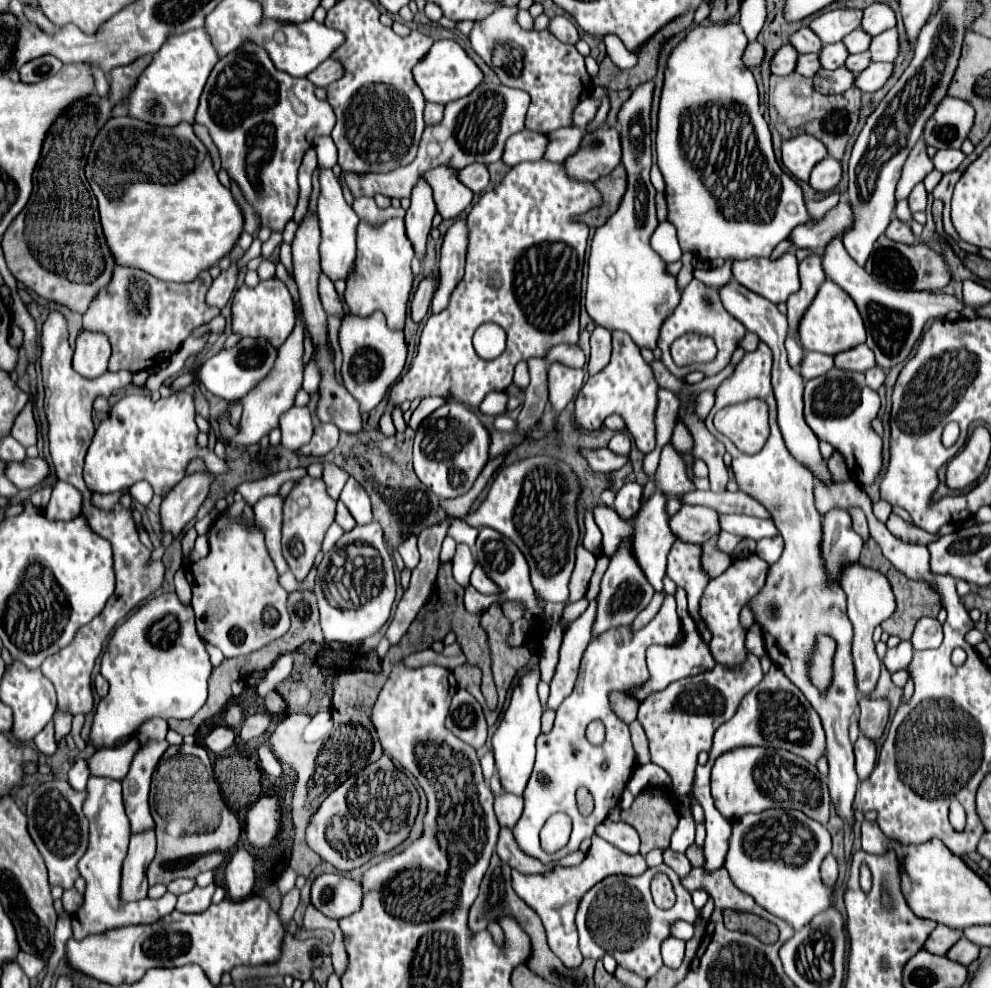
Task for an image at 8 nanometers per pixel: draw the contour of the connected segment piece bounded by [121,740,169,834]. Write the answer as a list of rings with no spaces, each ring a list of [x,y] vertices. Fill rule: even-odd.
[[[149,740],[139,746],[135,752],[127,776],[121,780],[123,784],[123,804],[127,818],[131,822],[131,834],[141,834],[155,828],[155,822],[149,812],[149,790],[153,770],[169,748],[167,740]]]

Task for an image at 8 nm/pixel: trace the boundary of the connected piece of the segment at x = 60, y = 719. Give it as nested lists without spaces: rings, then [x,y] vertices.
[[[59,712],[59,714],[55,714],[55,740],[57,740],[57,744],[71,732],[71,720],[73,720],[73,716],[69,714],[69,712]]]

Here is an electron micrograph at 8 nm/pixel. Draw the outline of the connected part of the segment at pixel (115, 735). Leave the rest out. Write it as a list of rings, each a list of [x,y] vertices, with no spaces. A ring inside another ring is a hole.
[[[161,594],[143,604],[133,616],[129,616],[111,636],[107,650],[101,658],[101,674],[109,680],[109,694],[99,702],[91,728],[91,742],[95,748],[113,746],[123,736],[133,736],[137,728],[153,718],[193,718],[207,700],[207,680],[211,676],[211,662],[205,646],[195,628],[193,608],[179,602],[177,594]]]

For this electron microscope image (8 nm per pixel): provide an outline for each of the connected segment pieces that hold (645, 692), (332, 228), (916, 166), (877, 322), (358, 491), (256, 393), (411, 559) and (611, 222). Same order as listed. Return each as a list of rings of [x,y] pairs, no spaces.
[[[677,588],[675,592],[675,598],[677,598],[677,614],[681,618],[681,630],[683,630],[683,638],[679,644],[675,646],[651,646],[647,650],[647,668],[649,668],[649,680],[643,682],[641,686],[633,686],[633,690],[629,690],[629,696],[635,698],[635,700],[645,700],[651,692],[657,692],[657,690],[665,690],[671,682],[675,680],[681,680],[681,678],[687,678],[687,676],[695,676],[695,674],[701,674],[701,672],[707,672],[715,666],[713,662],[713,656],[709,654],[709,648],[707,644],[701,640],[697,628],[695,628],[695,622],[693,618],[689,616],[687,612],[687,594],[685,590]]]
[[[319,168],[319,228],[321,228],[321,246],[319,246],[319,256],[321,256],[321,270],[331,278],[331,280],[345,280],[349,272],[353,270],[353,260],[355,260],[355,232],[359,218],[355,210],[345,202],[341,186],[331,170]]]
[[[919,140],[913,146],[911,154],[907,156],[907,160],[905,160],[901,178],[897,182],[895,198],[897,200],[905,200],[909,196],[909,192],[913,190],[913,186],[919,184],[931,170],[933,170],[933,164],[931,164],[931,158],[925,152],[925,140]]]
[[[833,238],[821,252],[821,266],[829,280],[839,284],[855,302],[867,330],[867,346],[875,354],[875,362],[881,368],[891,368],[899,362],[903,362],[913,346],[917,344],[925,324],[935,318],[945,318],[949,312],[957,310],[961,312],[965,308],[965,302],[961,298],[955,298],[951,294],[935,294],[935,292],[913,292],[913,290],[893,290],[889,286],[883,286],[881,282],[873,280],[865,268],[857,266],[853,258],[849,258],[841,238]]]
[[[349,478],[347,480],[347,484],[345,484],[343,492],[341,492],[341,500],[349,508],[349,512],[355,518],[357,524],[369,524],[373,520],[369,496],[365,494],[363,486],[355,478]]]
[[[296,304],[296,324],[291,336],[287,338],[287,342],[283,342],[283,346],[279,348],[279,356],[277,356],[277,366],[273,366],[273,374],[269,374],[269,378],[263,378],[243,400],[243,416],[241,416],[241,426],[233,428],[227,420],[225,414],[221,416],[221,432],[225,434],[227,442],[231,442],[235,448],[239,446],[249,446],[249,444],[257,444],[265,434],[269,434],[273,428],[279,426],[279,418],[285,410],[289,410],[295,402],[295,396],[301,388],[303,382],[303,354],[304,334],[303,325],[298,316],[298,308]]]
[[[409,536],[403,540],[403,544],[399,546],[399,554],[405,562],[405,568],[413,570],[419,562],[419,550],[417,550],[417,538],[415,536]]]
[[[645,82],[623,102],[617,122],[621,124],[621,164],[627,170],[627,190],[617,212],[595,230],[589,254],[587,312],[595,324],[607,330],[627,332],[637,346],[655,348],[661,322],[673,314],[681,300],[675,276],[665,272],[665,262],[649,246],[649,236],[657,228],[655,188],[649,180],[651,170],[651,102],[655,82]]]

